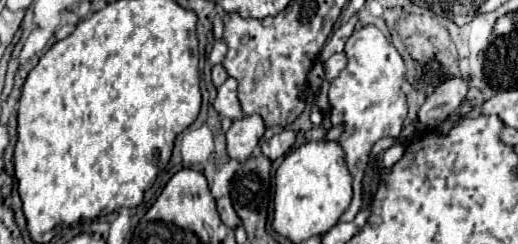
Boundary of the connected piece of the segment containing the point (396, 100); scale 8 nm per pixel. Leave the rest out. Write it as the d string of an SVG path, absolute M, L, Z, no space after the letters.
M367 24L355 30L345 44L345 54L347 66L331 82L329 106L331 124L345 128L337 142L345 150L347 168L353 176L353 200L345 216L341 216L341 220L351 222L361 210L361 180L369 160L371 146L387 136L397 138L407 118L407 96L403 92L403 80L407 70L399 50L385 38L385 34L375 24Z

